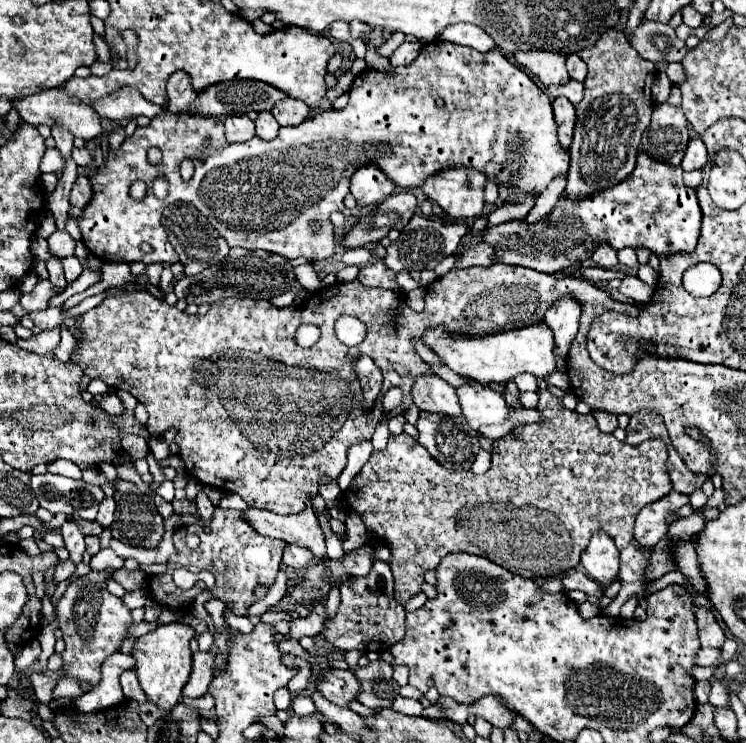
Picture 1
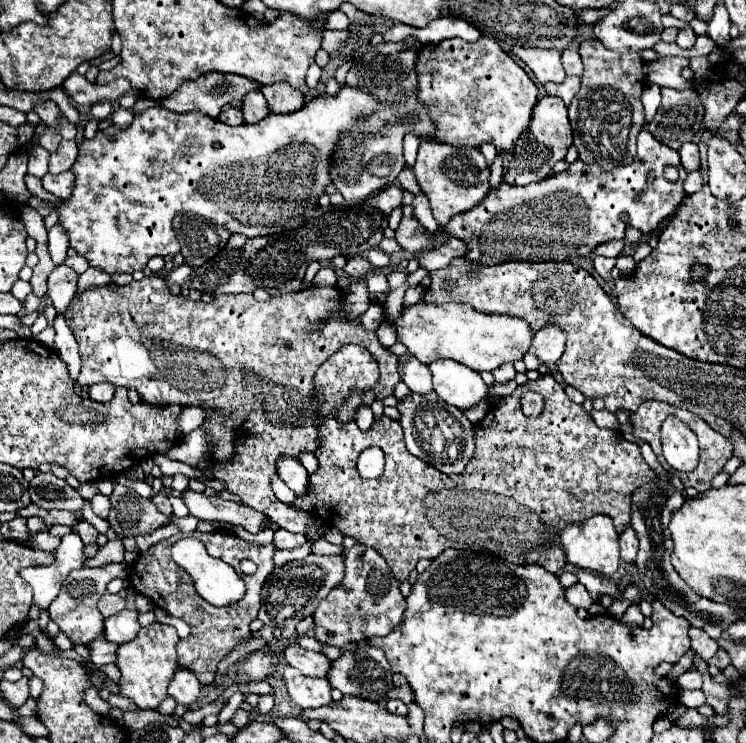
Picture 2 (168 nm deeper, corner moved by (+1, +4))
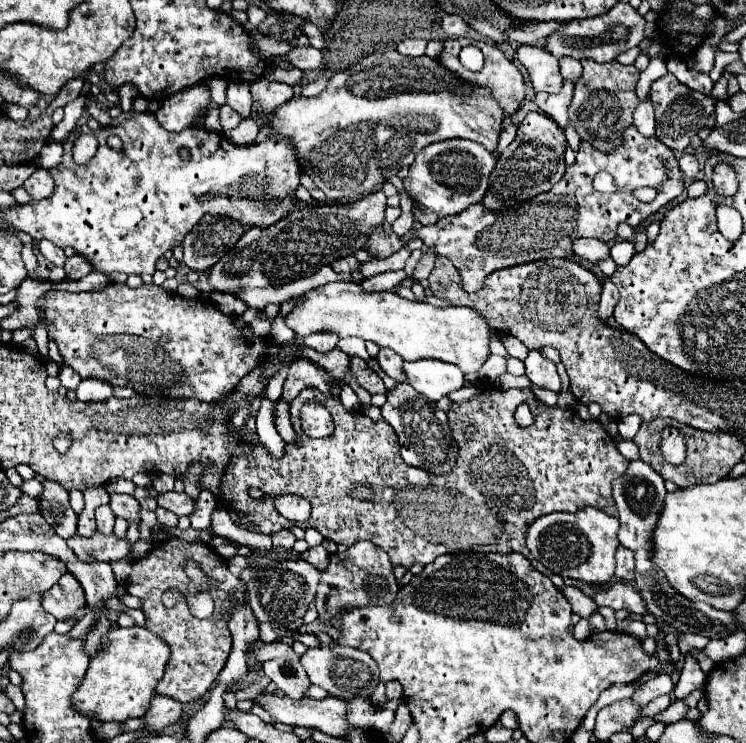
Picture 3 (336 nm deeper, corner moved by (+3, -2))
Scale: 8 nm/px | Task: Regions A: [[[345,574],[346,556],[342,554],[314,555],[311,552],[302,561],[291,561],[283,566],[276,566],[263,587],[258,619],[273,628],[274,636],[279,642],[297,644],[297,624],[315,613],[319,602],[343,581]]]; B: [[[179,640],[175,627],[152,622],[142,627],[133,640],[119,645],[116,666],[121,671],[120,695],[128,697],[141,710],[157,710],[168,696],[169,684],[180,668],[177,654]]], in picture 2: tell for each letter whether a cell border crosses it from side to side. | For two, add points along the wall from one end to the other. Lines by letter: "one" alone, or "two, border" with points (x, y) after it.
A: one
B: one

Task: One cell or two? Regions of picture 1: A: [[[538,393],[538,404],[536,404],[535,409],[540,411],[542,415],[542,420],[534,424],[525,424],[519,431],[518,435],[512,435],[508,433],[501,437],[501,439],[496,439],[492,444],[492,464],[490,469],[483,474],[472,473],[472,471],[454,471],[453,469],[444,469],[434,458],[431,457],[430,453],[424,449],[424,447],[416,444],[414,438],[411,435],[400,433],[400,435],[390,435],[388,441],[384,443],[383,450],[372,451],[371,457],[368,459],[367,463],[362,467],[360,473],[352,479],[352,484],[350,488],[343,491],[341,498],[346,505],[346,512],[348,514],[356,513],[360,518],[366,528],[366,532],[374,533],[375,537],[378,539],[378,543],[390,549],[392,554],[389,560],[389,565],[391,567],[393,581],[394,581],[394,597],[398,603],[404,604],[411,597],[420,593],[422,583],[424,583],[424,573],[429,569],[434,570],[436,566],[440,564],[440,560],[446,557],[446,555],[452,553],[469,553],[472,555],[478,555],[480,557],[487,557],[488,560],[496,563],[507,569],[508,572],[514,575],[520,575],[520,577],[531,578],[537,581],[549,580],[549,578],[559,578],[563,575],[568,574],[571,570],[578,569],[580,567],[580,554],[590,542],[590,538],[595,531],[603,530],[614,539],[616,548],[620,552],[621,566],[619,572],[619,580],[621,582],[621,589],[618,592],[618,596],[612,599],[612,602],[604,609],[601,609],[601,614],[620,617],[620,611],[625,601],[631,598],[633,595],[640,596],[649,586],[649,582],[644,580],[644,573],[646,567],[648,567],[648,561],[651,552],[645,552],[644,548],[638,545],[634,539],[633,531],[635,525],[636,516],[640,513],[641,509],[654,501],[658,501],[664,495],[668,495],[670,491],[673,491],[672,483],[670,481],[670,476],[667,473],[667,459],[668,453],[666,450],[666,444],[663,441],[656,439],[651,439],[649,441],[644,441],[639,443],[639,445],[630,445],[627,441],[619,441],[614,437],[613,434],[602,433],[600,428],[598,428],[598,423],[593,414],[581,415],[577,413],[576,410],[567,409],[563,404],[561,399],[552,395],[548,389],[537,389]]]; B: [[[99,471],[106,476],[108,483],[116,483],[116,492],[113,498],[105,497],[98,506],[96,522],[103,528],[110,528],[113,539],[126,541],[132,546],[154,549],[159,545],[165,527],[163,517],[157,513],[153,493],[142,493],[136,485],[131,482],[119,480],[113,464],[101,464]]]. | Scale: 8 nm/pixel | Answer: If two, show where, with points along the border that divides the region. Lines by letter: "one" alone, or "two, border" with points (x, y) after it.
A: one
B: two, border (113, 497), (115, 511), (109, 526)

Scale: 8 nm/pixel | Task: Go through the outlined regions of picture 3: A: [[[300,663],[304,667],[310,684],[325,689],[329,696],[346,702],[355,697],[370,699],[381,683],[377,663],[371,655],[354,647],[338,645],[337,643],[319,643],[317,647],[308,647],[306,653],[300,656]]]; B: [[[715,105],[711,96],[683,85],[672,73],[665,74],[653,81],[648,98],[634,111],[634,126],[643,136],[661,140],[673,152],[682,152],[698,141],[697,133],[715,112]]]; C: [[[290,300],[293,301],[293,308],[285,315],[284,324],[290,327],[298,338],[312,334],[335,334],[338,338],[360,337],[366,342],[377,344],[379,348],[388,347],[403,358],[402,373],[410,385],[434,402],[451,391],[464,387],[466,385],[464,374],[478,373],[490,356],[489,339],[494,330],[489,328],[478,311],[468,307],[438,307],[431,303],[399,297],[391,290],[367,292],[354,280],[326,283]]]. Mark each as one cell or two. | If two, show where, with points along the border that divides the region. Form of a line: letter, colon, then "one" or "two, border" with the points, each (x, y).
A: one
B: two, border (649, 97), (653, 109), (656, 137)
C: two, border (404, 361), (417, 358), (438, 358), (444, 362), (455, 364), (464, 373)

